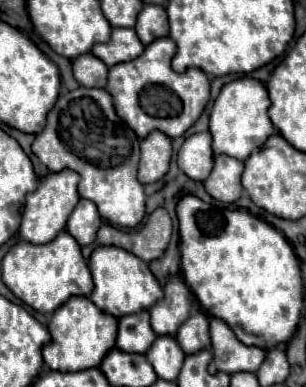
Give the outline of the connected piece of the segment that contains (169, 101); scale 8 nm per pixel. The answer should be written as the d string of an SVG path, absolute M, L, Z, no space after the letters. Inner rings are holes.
M161 38L147 44L143 54L129 62L119 62L109 68L107 92L113 96L117 114L133 128L139 138L145 138L153 130L161 130L169 138L181 136L205 110L209 100L209 78L199 68L175 72L171 68L173 40ZM149 94L149 96L147 96Z

